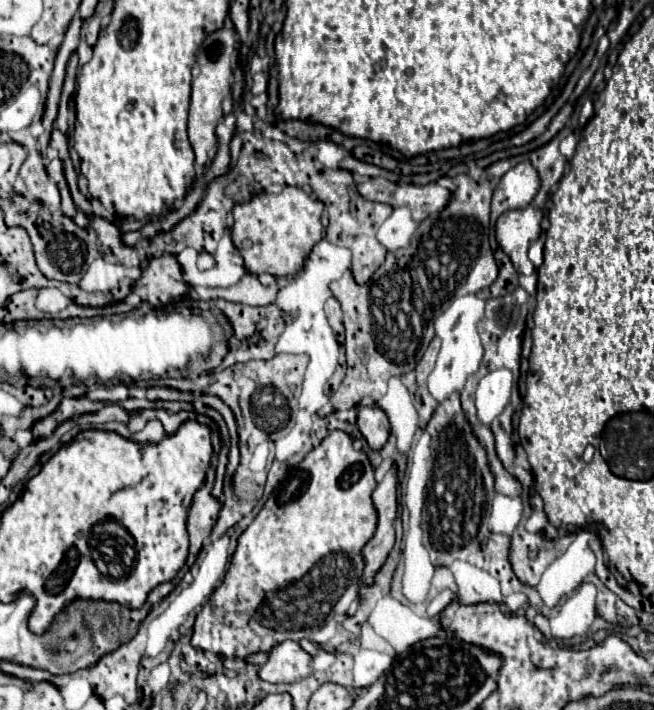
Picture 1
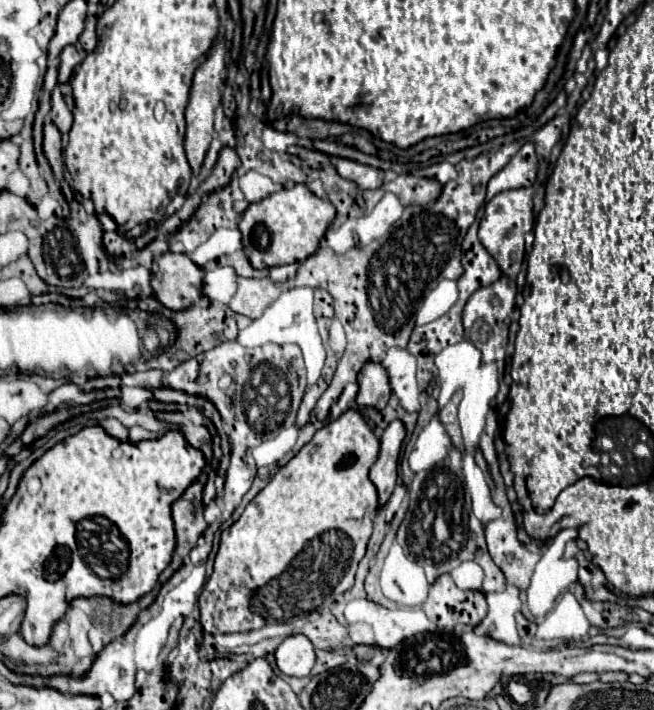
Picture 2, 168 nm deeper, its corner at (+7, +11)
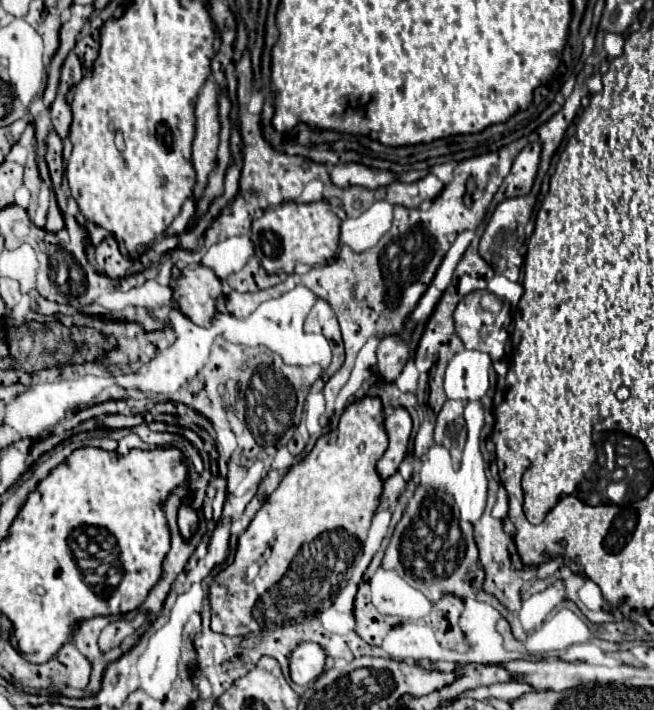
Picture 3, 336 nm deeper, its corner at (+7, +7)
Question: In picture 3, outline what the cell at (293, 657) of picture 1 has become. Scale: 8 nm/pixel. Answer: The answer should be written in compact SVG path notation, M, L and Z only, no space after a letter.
M301 643L291 655L291 679L297 685L307 685L315 681L325 669L325 649L317 643Z

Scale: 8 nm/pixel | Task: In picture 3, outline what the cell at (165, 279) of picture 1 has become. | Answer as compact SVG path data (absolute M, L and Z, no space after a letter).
M203 265L185 269L185 275L175 279L173 297L183 315L195 325L211 327L211 319L217 313L217 299L223 295L221 279Z

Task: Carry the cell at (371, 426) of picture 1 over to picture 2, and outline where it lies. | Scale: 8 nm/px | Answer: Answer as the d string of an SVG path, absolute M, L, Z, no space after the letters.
M367 363L361 371L359 379L359 393L357 393L357 405L359 407L373 407L381 411L391 397L389 379L385 369L379 363Z

